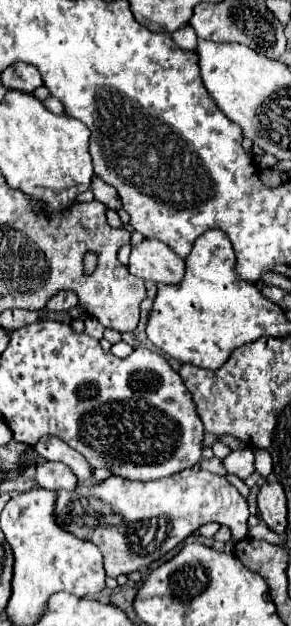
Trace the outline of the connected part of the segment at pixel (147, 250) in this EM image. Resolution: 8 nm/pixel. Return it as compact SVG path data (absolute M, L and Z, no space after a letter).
M142 240L132 248L128 270L144 282L152 280L156 284L176 286L182 282L184 262L178 260L178 256L174 256L174 252L162 242Z

